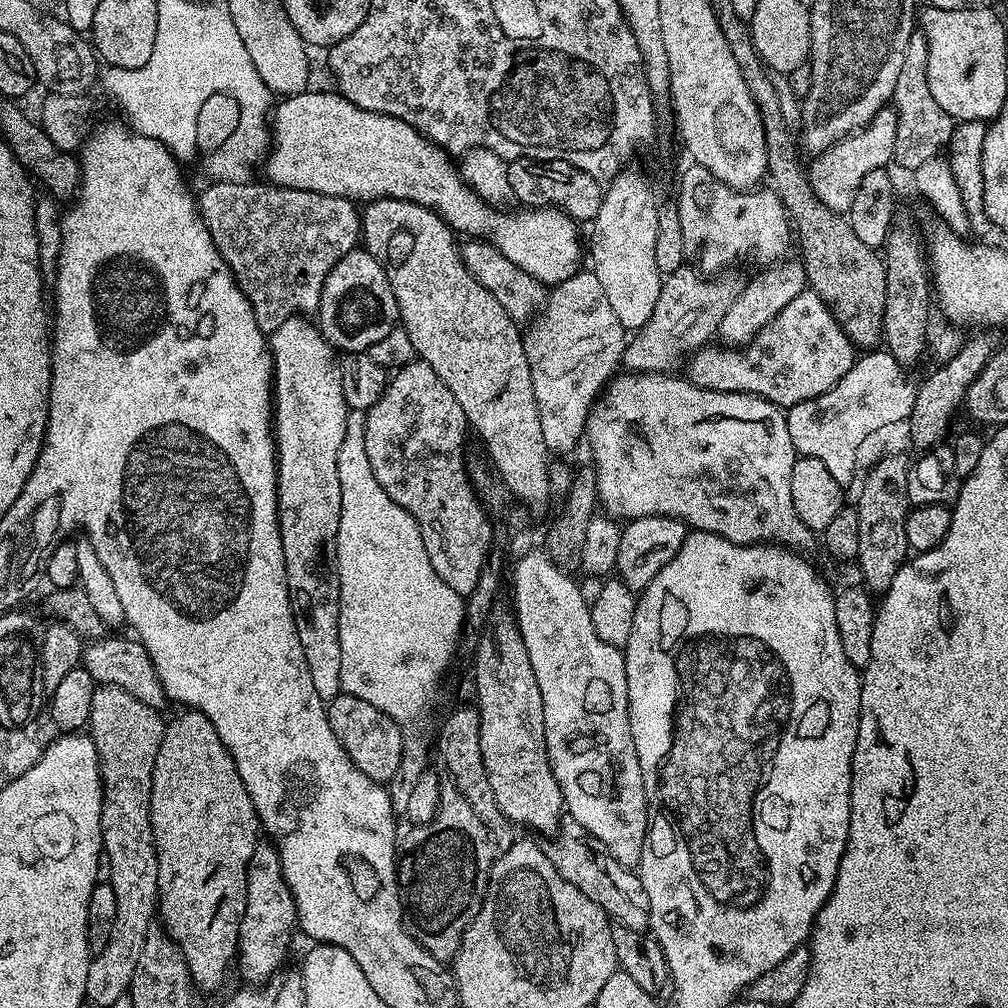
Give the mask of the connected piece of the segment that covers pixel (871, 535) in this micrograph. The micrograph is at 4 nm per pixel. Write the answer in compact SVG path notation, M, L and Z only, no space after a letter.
M884 456L864 476L864 485L860 488L860 497L854 500L854 507L858 516L858 552L856 560L860 564L860 572L864 575L863 583L873 593L883 594L894 582L894 574L898 574L900 567L909 559L910 549L906 542L906 518L910 511L908 503L908 470L909 457Z

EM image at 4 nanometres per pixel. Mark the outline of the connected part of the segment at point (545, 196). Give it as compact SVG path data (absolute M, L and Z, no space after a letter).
M518 158L508 161L508 181L513 197L524 206L551 206L565 212L571 220L591 222L602 206L604 188L601 181L590 178L588 172L578 170L561 160Z

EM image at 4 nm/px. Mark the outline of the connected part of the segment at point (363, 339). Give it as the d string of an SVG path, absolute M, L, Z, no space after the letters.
M354 250L346 254L330 270L322 286L322 298L318 309L318 327L332 347L344 352L367 353L374 342L397 327L400 311L394 298L394 290L382 270L382 266L366 250Z

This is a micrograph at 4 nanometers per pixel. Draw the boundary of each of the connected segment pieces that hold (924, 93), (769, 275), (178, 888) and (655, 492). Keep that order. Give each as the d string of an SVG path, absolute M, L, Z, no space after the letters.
M913 31L910 42L906 42L906 58L902 58L902 70L898 73L898 86L894 86L891 103L898 118L898 138L894 138L894 160L904 168L915 170L924 162L937 159L947 149L954 121L930 94L930 82L926 74L928 46L923 32Z
M782 262L770 269L763 269L744 288L740 288L735 301L731 303L717 335L725 345L743 346L753 339L801 292L807 287L807 276L803 263Z
M195 710L181 711L181 716L176 716L173 720L167 721L162 738L162 746L158 746L158 758L154 758L154 774L152 775L152 789L150 790L150 822L152 823L152 837L156 847L156 857L158 858L158 916L164 924L163 931L167 932L170 939L180 948L182 958L192 975L192 982L201 993L212 992L228 976L228 967L233 967L238 956L240 947L240 919L246 910L246 870L250 866L250 854L254 854L254 846L262 836L262 825L256 811L254 802L238 774L238 766L234 758L228 752L228 747L218 738L218 730L206 718L206 714Z
M637 372L635 374L623 375L624 376L617 375L615 379L601 391L596 403L592 405L591 412L588 413L588 423L586 425L586 445L588 444L589 450L592 451L593 461L591 460L591 463L596 469L596 494L598 497L598 504L605 513L618 518L624 516L623 519L625 521L637 520L643 516L674 516L676 519L684 521L689 529L697 532L718 534L722 538L726 538L735 544L767 544L769 542L775 542L777 545L793 550L805 550L804 548L811 546L812 540L814 540L814 534L800 521L800 519L798 519L798 517L796 517L796 511L794 510L792 499L790 498L790 473L794 471L794 462L798 458L798 453L794 446L794 442L790 442L790 426L788 425L785 409L779 408L778 405L774 402L770 402L766 398L755 396L749 392L719 392L718 390L710 390L709 388L700 388L697 384L692 383L692 381L687 378L681 378L681 380L679 380L679 375L676 374Z

